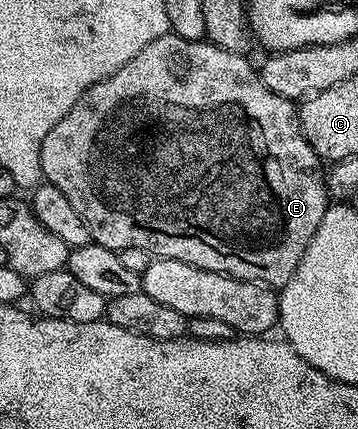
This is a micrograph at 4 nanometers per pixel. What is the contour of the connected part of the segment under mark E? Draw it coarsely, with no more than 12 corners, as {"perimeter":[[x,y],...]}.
{"perimeter":[[169,32],[41,172],[93,242],[269,288],[330,205],[297,103]]}

